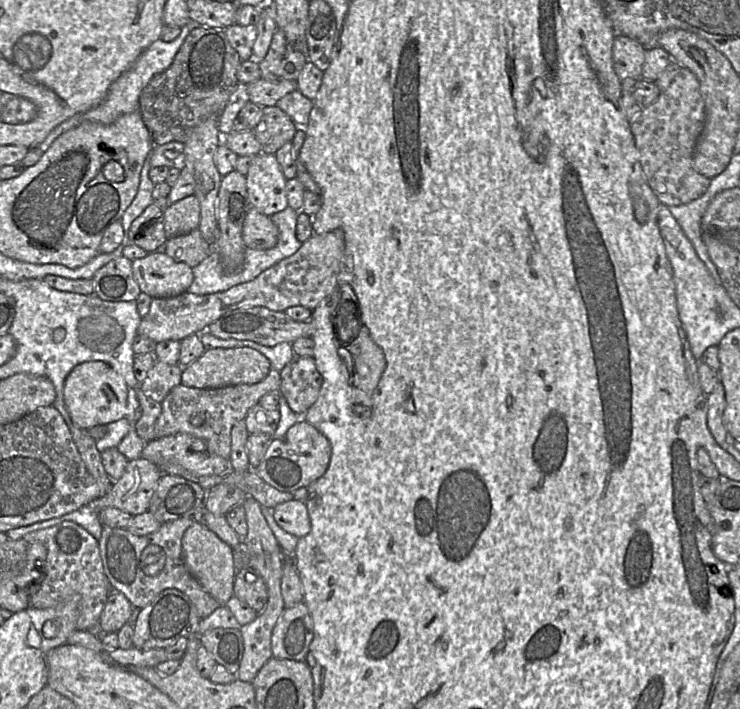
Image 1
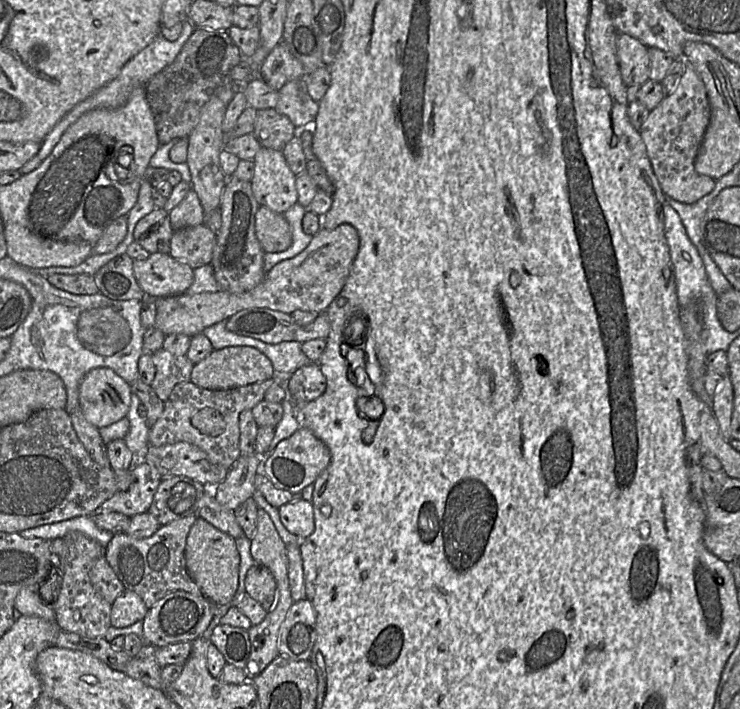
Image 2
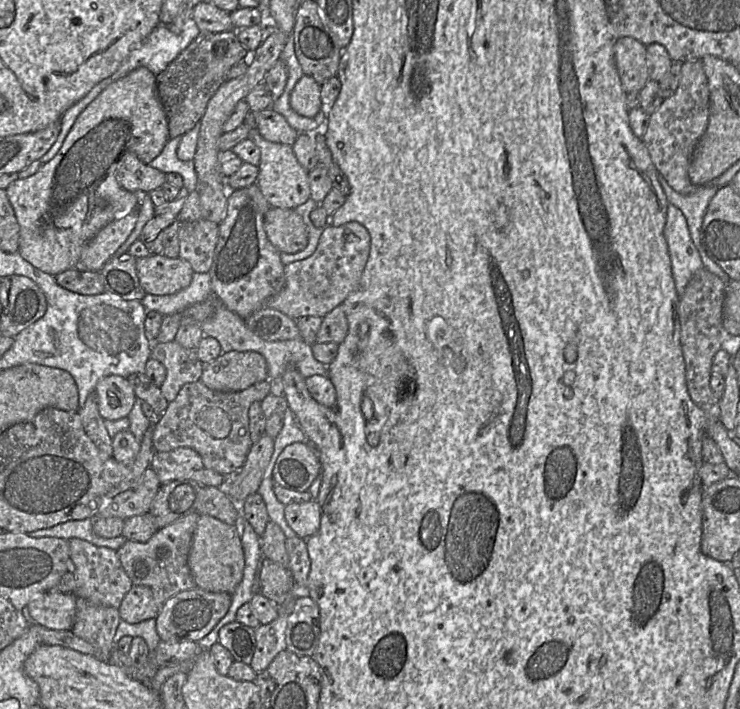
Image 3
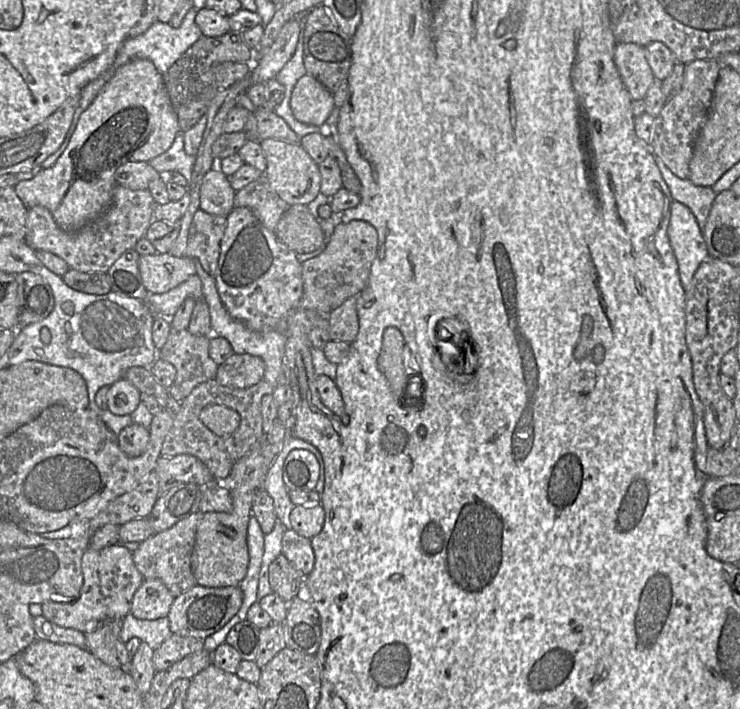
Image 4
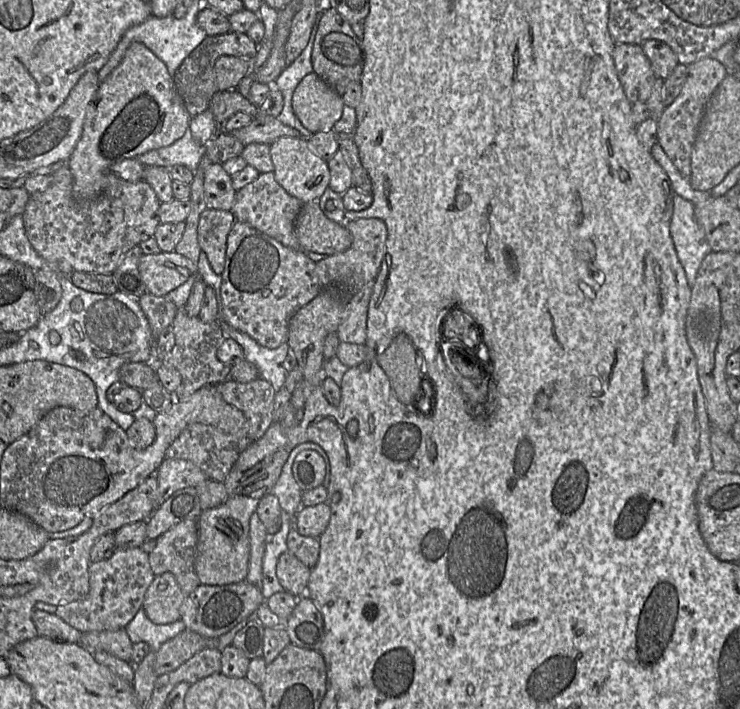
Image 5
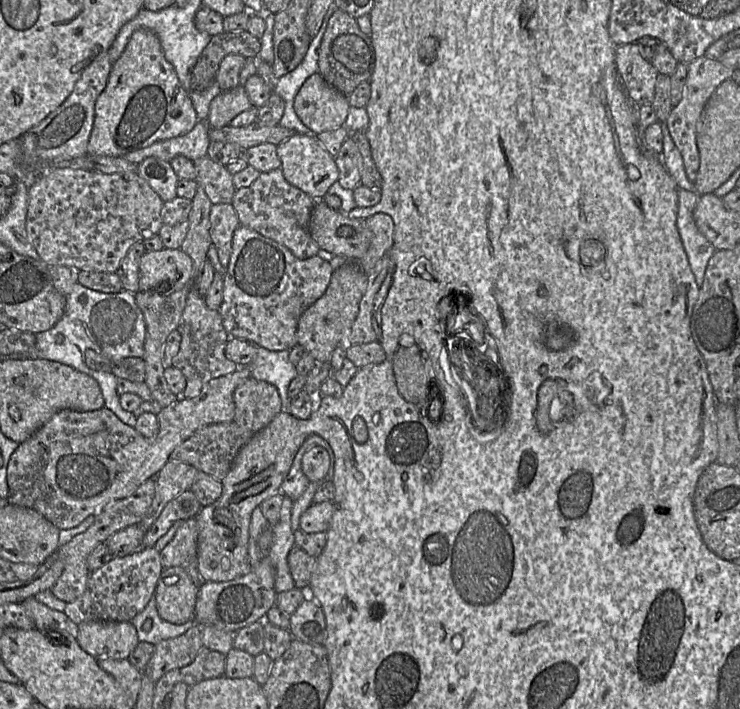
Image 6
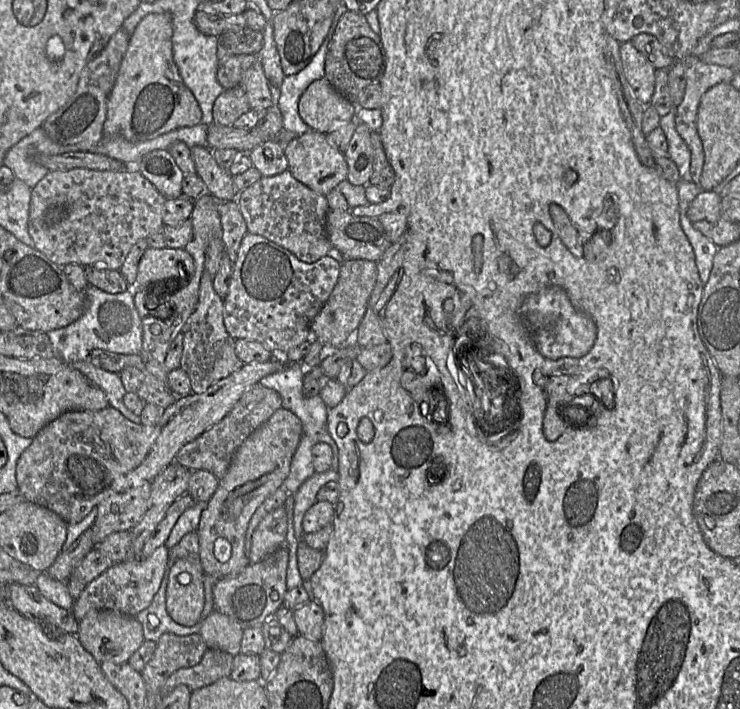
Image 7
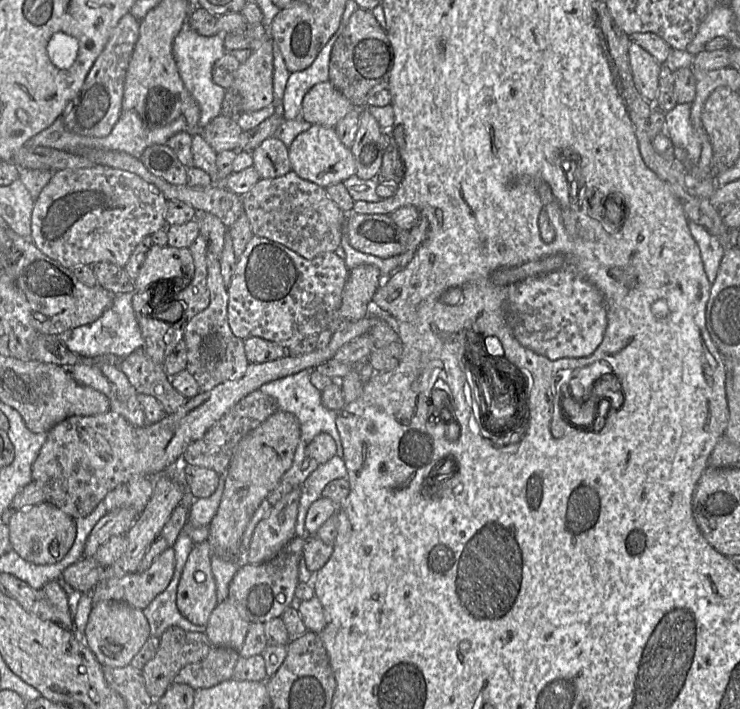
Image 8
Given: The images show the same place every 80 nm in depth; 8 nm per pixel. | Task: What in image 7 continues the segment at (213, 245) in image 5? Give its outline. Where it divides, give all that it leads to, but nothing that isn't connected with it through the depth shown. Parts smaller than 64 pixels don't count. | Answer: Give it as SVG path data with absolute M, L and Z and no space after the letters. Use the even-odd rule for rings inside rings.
M235 200L220 203L218 212L224 250L234 266L241 241L248 232L247 225Z

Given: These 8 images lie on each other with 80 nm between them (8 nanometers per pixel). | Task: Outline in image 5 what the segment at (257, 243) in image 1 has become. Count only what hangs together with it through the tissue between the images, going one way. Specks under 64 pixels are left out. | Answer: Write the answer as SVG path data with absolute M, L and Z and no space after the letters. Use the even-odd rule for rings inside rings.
M317 200L303 203L294 232L304 252L331 255L347 250L352 244L351 233L345 224L329 219Z

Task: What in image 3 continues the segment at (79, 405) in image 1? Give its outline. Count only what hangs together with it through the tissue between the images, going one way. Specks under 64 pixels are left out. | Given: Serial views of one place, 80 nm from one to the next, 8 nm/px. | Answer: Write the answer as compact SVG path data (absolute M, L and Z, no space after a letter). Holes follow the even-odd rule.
M108 375L94 389L98 410L104 420L119 420L129 415L137 399L127 378Z

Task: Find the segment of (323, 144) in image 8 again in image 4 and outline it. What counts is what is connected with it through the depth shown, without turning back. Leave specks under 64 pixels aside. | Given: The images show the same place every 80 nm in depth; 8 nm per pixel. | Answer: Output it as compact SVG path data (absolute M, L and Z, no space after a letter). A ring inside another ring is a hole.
M277 139L257 140L266 158L266 169L263 175L270 187L289 206L308 205L320 194L321 175L319 166L298 144L291 144Z

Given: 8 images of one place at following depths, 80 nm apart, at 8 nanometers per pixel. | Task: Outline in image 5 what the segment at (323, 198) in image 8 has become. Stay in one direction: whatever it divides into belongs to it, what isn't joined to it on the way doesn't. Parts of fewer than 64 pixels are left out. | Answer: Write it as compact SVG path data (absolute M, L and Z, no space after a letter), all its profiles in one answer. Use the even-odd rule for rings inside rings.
M273 171L260 173L249 184L236 191L231 209L236 220L249 224L258 231L276 239L287 247L300 249L294 225L303 202L290 195L275 179Z

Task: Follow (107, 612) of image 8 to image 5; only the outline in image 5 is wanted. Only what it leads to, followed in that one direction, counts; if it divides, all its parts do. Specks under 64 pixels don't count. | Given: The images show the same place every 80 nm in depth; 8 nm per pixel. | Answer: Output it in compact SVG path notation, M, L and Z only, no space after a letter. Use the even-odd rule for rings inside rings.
M124 628L114 631L92 631L81 634L79 643L90 653L105 651L114 657L130 662L133 643Z

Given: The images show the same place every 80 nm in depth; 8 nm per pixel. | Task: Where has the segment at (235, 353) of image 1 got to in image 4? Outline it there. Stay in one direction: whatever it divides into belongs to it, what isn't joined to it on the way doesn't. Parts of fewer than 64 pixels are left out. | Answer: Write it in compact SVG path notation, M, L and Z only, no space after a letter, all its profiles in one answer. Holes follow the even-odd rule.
M233 354L218 365L214 380L227 387L245 389L264 379L265 363L250 354Z

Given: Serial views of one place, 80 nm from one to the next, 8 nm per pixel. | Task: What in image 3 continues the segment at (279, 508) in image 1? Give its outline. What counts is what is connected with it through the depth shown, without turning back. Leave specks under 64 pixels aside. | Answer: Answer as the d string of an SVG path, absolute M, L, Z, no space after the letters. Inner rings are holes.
M317 500L286 505L284 515L288 526L304 540L319 530L321 508Z

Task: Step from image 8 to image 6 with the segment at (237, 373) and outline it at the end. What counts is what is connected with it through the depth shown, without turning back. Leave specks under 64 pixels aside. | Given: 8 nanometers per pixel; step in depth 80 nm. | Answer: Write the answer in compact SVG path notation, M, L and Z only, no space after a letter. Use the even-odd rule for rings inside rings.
M194 287L188 294L177 331L181 334L181 343L170 366L179 369L186 379L181 398L197 397L210 380L232 374L239 368L238 364L225 355L225 348L231 337L223 326L219 310L208 308L205 298Z

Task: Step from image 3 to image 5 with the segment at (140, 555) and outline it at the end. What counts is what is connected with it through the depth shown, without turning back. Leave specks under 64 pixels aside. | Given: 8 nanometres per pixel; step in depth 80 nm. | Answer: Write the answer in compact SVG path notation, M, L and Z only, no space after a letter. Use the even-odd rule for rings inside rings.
M189 519L176 524L155 540L155 547L149 553L149 564L154 575L159 576L166 572L173 574L186 596L201 585L195 572L197 523L198 519Z

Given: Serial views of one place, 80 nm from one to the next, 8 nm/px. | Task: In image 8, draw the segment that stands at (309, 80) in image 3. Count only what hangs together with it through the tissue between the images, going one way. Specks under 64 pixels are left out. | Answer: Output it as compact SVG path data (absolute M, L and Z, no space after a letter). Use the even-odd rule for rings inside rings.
M330 81L315 84L302 101L302 119L312 125L334 127L354 105Z

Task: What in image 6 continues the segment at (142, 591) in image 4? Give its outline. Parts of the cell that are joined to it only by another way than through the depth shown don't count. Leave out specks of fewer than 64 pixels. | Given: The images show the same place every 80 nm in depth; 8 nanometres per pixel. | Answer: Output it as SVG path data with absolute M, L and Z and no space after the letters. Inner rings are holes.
M180 567L163 569L155 589L158 615L174 625L184 624L194 617L199 586Z

